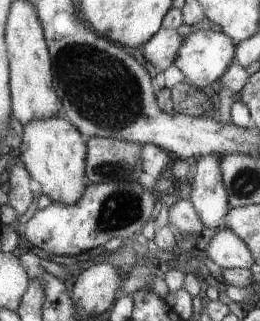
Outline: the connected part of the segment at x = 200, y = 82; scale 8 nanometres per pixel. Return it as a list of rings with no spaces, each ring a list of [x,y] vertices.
[[[198,30],[184,38],[184,41],[179,45],[173,64],[182,71],[186,83],[202,90],[207,85],[212,85],[214,81],[218,81],[223,77],[235,57],[235,49],[235,40],[224,32]]]

